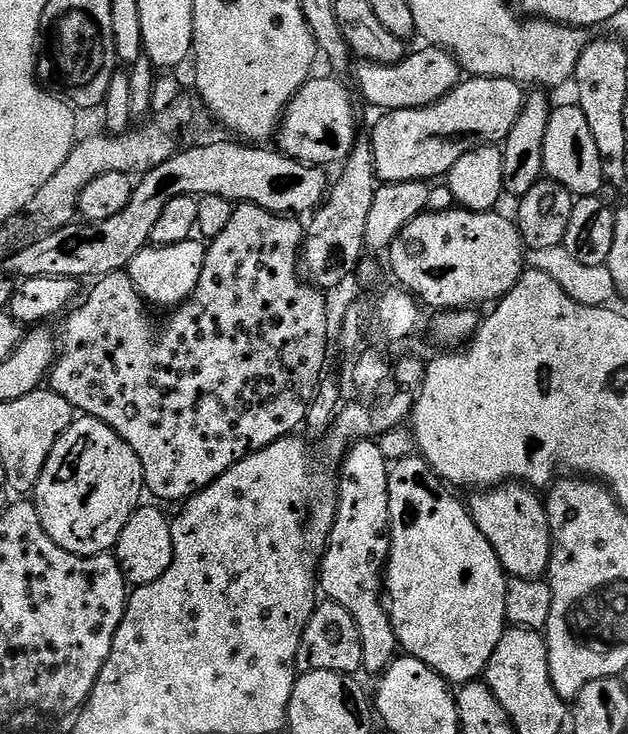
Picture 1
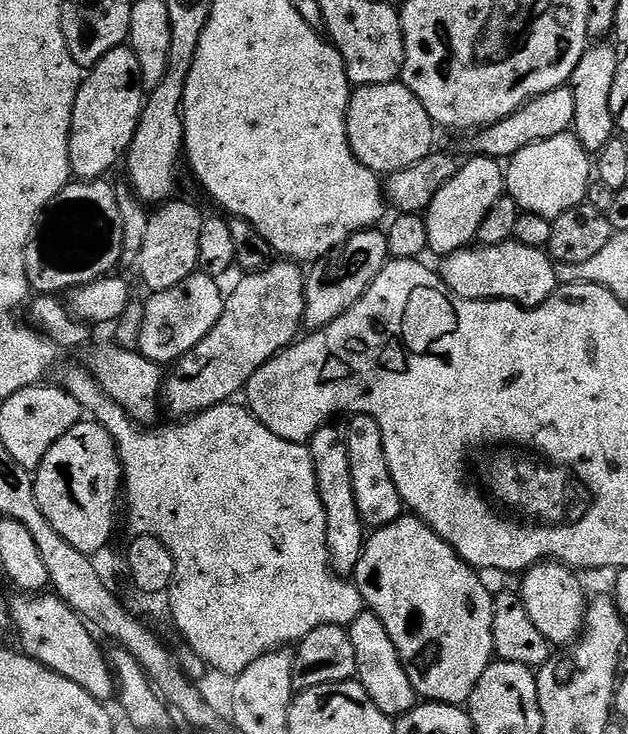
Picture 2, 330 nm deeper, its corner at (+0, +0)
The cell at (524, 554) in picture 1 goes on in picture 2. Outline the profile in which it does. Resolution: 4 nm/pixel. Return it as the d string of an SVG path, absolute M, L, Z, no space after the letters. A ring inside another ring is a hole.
M546 560L535 564L523 573L524 580L518 587L518 594L530 613L534 626L538 626L542 638L546 638L549 645L567 646L580 635L584 628L584 615L588 612L589 597L584 597L584 588L575 571L567 564L557 564L554 560Z

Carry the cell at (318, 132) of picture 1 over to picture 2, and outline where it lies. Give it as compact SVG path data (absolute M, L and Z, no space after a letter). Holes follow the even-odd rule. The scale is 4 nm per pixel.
M403 82L356 88L348 97L346 134L350 150L371 172L391 174L422 162L434 150L432 144L434 125L426 106L414 98L414 94Z

